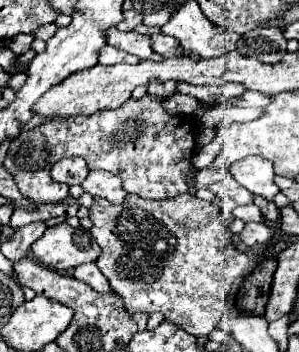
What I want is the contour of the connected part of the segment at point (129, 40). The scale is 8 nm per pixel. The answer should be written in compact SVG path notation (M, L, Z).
M116 27L108 29L106 31L106 41L112 45L112 47L118 47L126 53L132 53L132 55L138 55L140 59L150 59L154 49L152 49L152 41L148 35L140 35L140 33L124 33L124 31L118 31Z

